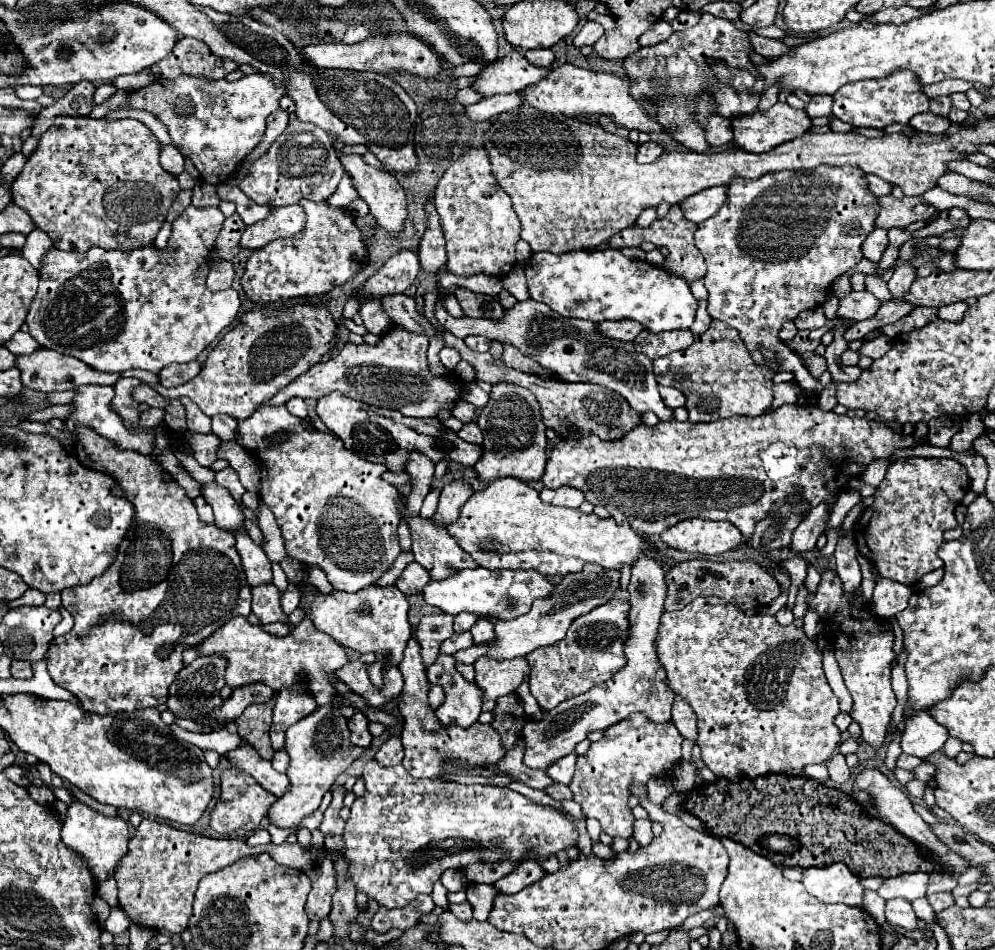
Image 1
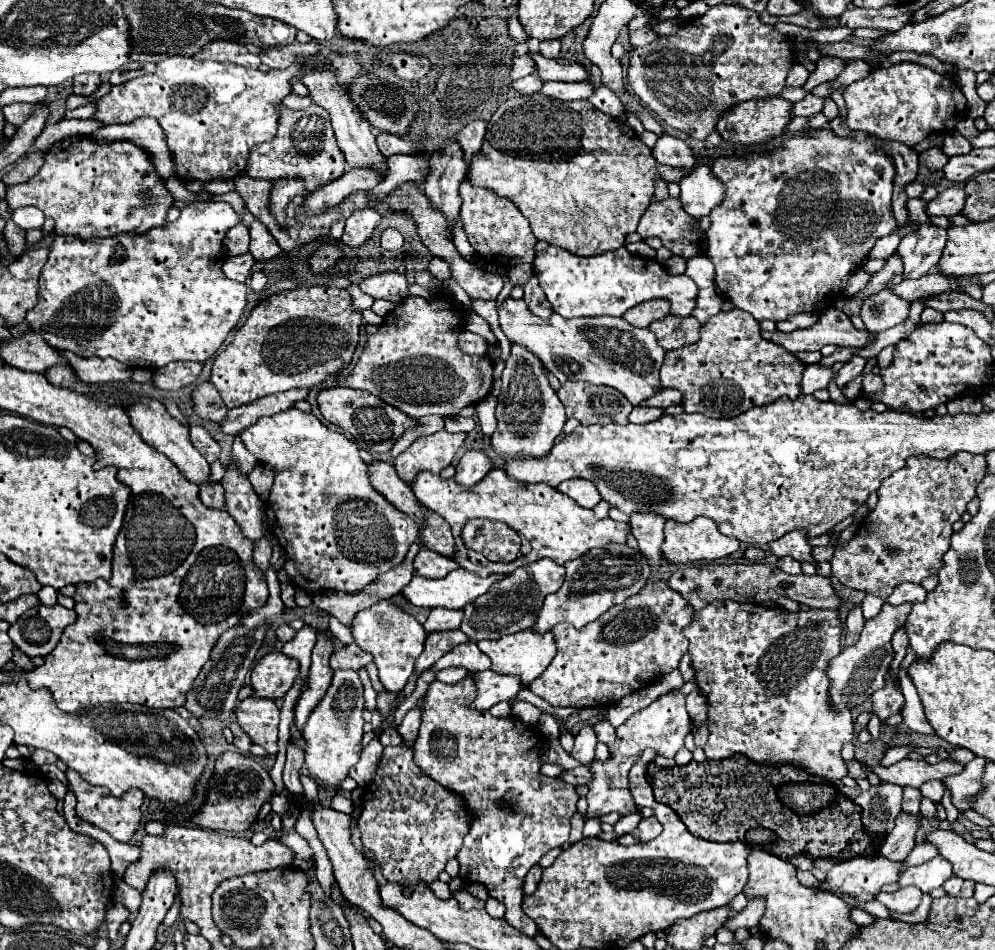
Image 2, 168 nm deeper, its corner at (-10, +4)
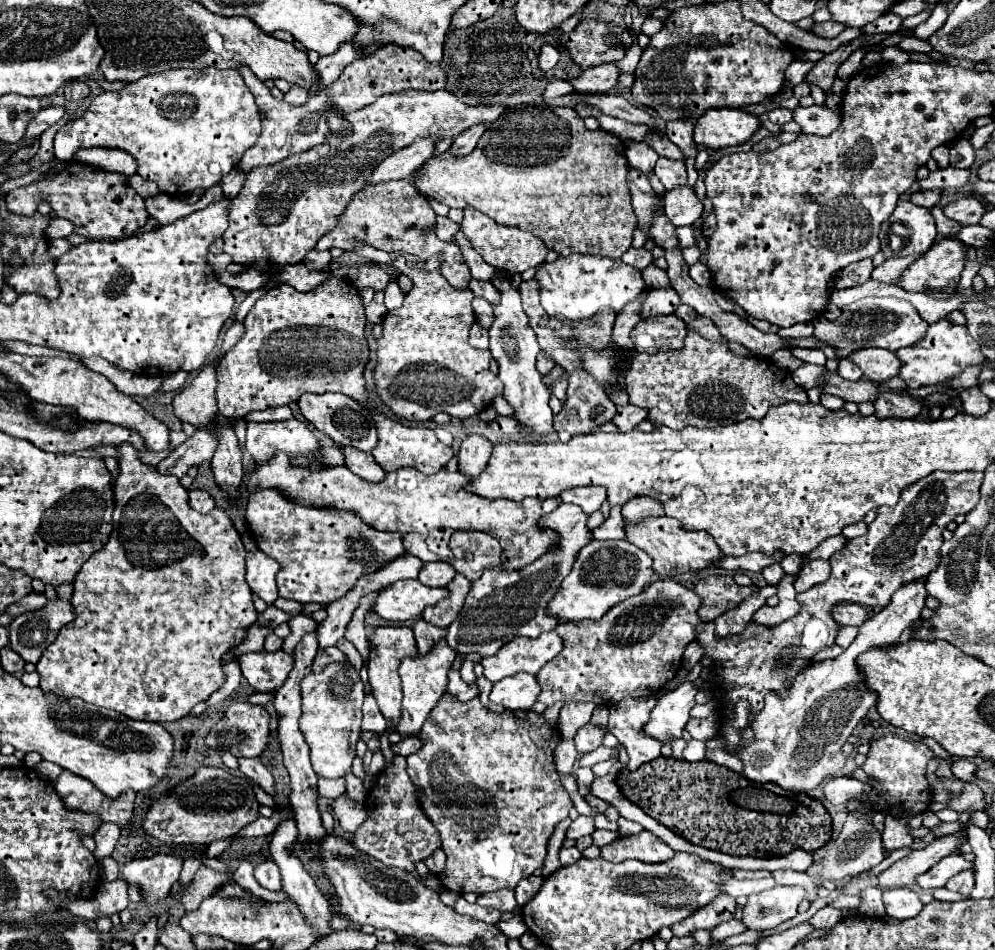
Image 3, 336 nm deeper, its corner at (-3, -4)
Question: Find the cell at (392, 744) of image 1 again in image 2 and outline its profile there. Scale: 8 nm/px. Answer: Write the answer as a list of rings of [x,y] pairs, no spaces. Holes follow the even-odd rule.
[[[416,705],[412,711],[408,711],[404,721],[396,727],[396,731],[402,735],[402,747],[412,749],[412,745],[418,737],[418,727],[420,727],[420,705]]]

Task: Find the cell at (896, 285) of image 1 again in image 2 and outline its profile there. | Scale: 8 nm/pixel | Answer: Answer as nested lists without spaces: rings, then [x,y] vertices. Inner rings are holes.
[[[908,199],[906,203],[910,211],[910,221],[918,223],[920,229],[916,233],[906,235],[898,245],[898,255],[904,261],[904,279],[920,279],[930,273],[932,267],[938,265],[938,259],[946,245],[946,229],[934,227],[928,223],[928,215],[924,213],[926,203],[920,199]]]

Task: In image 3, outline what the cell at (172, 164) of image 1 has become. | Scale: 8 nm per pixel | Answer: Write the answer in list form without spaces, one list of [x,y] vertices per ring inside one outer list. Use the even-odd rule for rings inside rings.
[[[81,149],[77,153],[77,161],[89,163],[93,167],[117,171],[123,175],[133,175],[137,169],[137,161],[129,157],[129,153],[119,149]]]

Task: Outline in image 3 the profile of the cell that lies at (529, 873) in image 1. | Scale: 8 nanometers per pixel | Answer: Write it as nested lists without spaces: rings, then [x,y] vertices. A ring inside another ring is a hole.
[[[533,875],[533,877],[527,877],[525,881],[521,881],[515,889],[515,897],[517,897],[517,905],[525,905],[529,903],[535,895],[537,895],[537,889],[541,889],[543,885],[543,877],[541,875]]]

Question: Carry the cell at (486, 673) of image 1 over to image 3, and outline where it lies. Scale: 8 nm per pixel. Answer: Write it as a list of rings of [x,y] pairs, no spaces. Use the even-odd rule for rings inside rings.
[[[557,631],[541,633],[539,637],[513,637],[507,645],[499,649],[499,653],[485,657],[481,661],[483,675],[497,683],[503,677],[515,675],[515,673],[537,673],[545,663],[549,663],[553,657],[557,657],[563,649],[563,641],[557,635]]]

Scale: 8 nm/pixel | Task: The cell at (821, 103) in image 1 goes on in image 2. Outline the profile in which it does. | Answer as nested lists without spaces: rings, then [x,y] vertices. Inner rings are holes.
[[[806,95],[800,103],[796,103],[792,107],[792,115],[804,115],[804,117],[812,117],[816,113],[820,113],[824,107],[824,99],[822,97],[814,97],[814,95]]]

